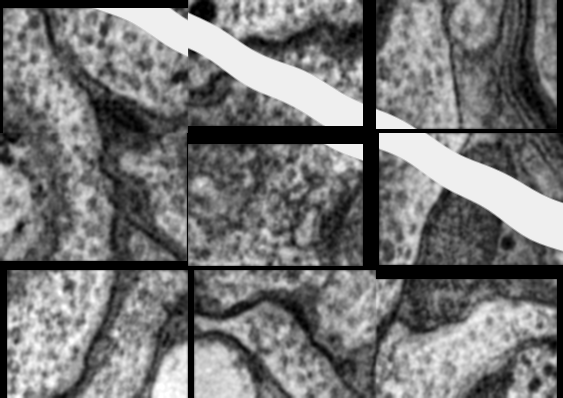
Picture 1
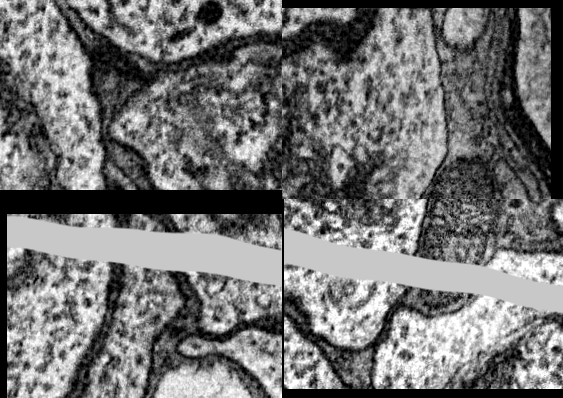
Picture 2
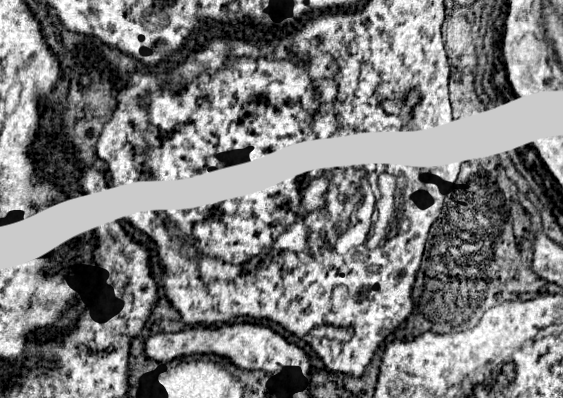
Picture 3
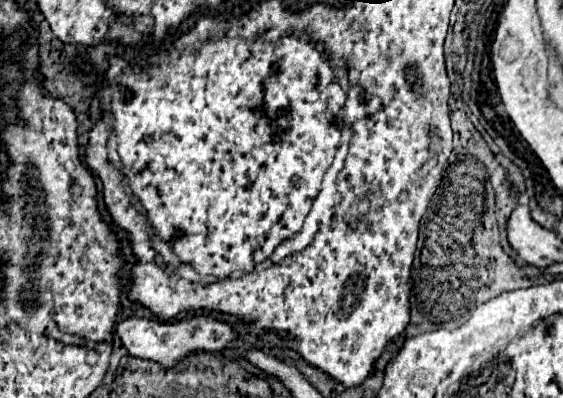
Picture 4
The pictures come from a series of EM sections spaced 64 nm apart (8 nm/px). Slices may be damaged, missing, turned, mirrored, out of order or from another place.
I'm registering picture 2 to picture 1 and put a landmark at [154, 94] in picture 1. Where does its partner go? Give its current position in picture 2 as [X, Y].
[160, 48]

